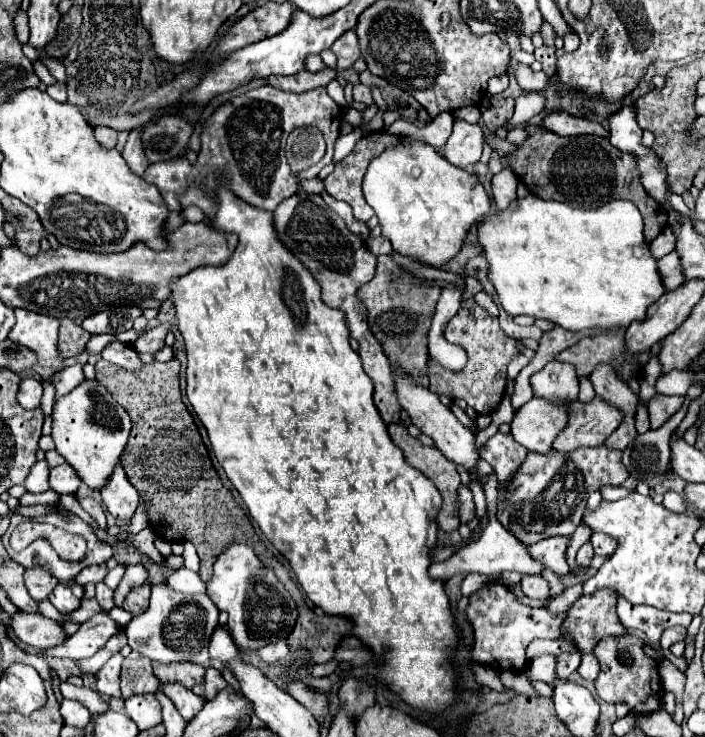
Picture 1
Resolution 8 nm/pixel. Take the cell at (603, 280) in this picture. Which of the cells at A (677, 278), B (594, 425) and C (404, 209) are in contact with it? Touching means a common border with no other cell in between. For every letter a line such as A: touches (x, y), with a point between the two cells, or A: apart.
A: touches (661, 276)
B: apart
C: touches (484, 216)

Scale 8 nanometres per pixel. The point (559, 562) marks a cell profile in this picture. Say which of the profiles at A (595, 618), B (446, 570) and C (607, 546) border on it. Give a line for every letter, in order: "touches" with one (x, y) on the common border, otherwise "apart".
A: apart
B: touches (536, 557)
C: apart

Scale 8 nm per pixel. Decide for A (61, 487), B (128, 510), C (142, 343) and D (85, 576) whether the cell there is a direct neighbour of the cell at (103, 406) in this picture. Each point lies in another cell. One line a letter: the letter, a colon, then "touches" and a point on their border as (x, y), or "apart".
A: touches (75, 471)
B: touches (110, 478)
C: apart
D: apart

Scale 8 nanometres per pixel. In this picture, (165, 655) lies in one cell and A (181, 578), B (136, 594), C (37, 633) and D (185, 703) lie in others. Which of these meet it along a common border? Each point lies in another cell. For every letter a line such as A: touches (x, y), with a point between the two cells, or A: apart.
A: touches (177, 591)
B: touches (148, 603)
C: apart
D: apart

